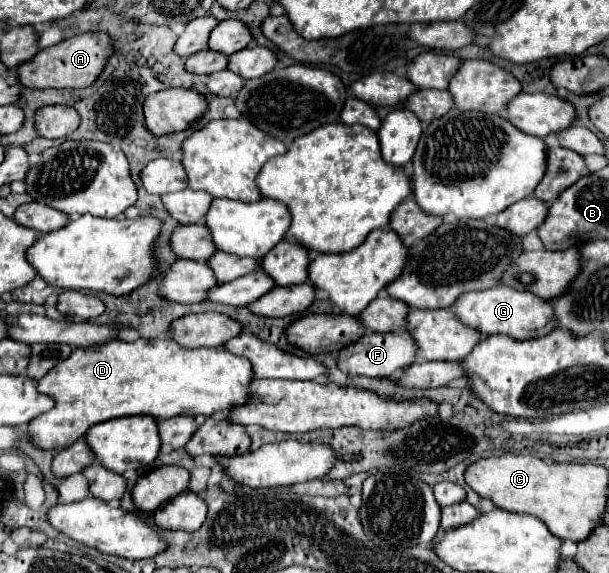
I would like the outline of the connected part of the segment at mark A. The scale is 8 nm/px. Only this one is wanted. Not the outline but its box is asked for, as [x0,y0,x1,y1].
[19,32,113,88]

